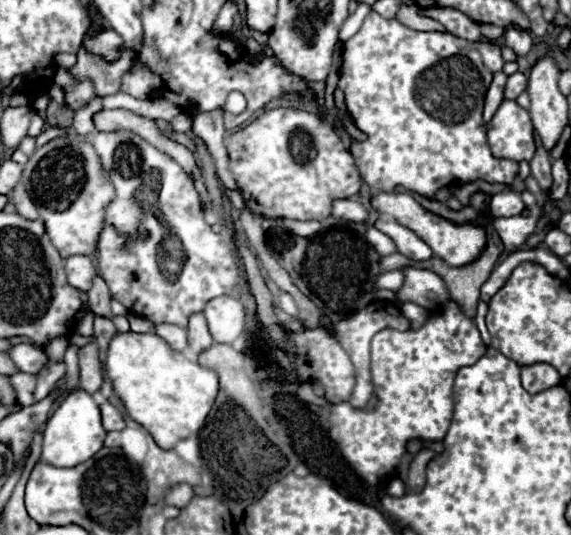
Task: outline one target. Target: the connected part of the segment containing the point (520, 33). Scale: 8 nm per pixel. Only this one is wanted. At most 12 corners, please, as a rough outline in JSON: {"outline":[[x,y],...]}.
{"outline":[[508,27],[506,43],[518,57],[532,47],[528,31]]}

